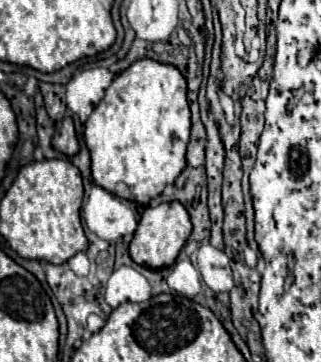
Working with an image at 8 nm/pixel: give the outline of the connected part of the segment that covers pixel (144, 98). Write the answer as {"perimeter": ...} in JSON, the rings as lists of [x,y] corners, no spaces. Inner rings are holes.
{"perimeter":[[[148,57],[138,59],[114,77],[104,99],[94,107],[84,127],[84,139],[94,163],[94,181],[118,197],[148,203],[152,197],[160,195],[166,185],[172,185],[186,167],[186,147],[192,127],[186,79],[176,65],[158,63]]]}

